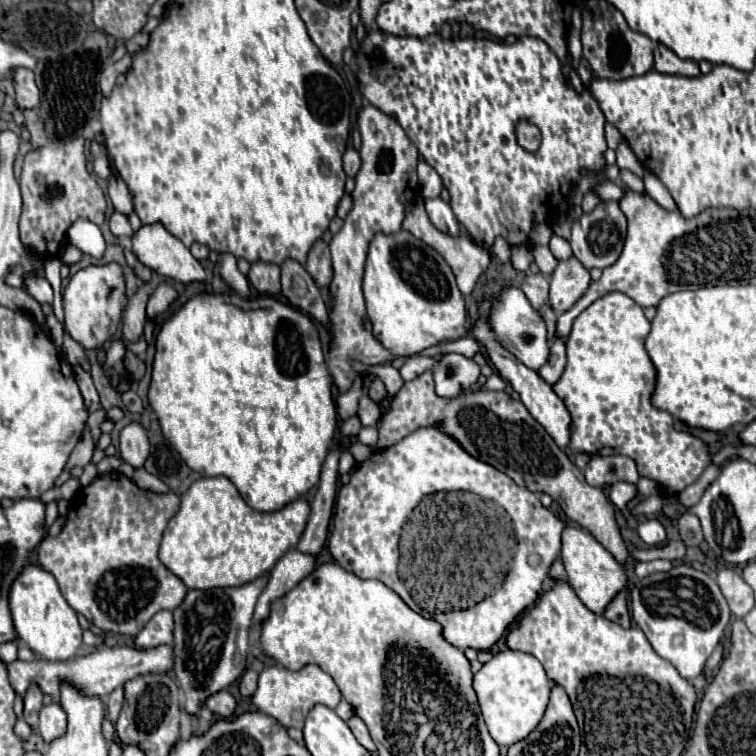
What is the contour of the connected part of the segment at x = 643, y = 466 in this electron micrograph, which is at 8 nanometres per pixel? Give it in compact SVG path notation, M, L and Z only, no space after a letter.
M623 293L603 295L591 303L575 321L567 339L567 367L561 379L553 385L557 397L565 403L571 415L571 439L569 449L573 453L593 455L627 455L637 463L639 477L657 481L661 495L679 495L687 485L695 483L703 469L711 465L713 457L709 445L687 431L673 427L673 417L667 411L653 407L651 395L655 391L657 371L645 349L645 337L651 323L643 315L643 309Z

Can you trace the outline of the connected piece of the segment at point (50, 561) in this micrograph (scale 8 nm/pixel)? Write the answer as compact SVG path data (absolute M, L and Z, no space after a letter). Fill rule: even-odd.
M103 473L91 485L81 487L69 503L67 523L57 537L45 537L37 549L37 559L55 575L67 603L83 613L101 631L137 635L145 623L161 609L175 609L187 595L185 583L173 575L157 557L159 543L169 519L179 511L179 495L173 491L153 493L137 487L121 473Z

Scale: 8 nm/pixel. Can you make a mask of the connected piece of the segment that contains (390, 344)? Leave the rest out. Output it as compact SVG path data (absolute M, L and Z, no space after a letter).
M397 231L391 235L379 233L371 239L365 261L363 293L367 303L367 317L371 321L375 339L397 357L409 357L427 347L443 345L467 335L465 301L463 301L463 293L457 287L451 267L433 247L415 239L409 231Z

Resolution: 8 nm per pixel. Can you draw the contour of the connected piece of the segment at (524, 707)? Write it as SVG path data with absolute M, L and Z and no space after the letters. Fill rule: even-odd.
M513 649L499 651L473 677L473 689L479 697L479 707L487 723L489 735L499 745L513 745L525 739L543 717L549 701L549 679L537 657Z

